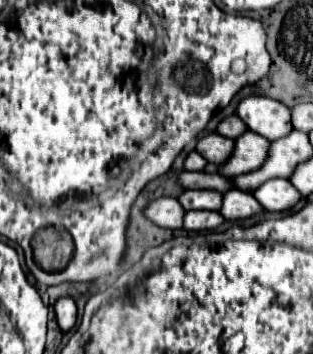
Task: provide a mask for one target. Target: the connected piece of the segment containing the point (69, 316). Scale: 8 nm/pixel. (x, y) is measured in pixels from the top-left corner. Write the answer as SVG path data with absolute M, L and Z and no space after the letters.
M61 297L57 303L55 303L55 315L57 315L57 325L63 333L71 331L73 325L75 325L75 319L77 319L77 307L75 307L75 301L71 297Z

